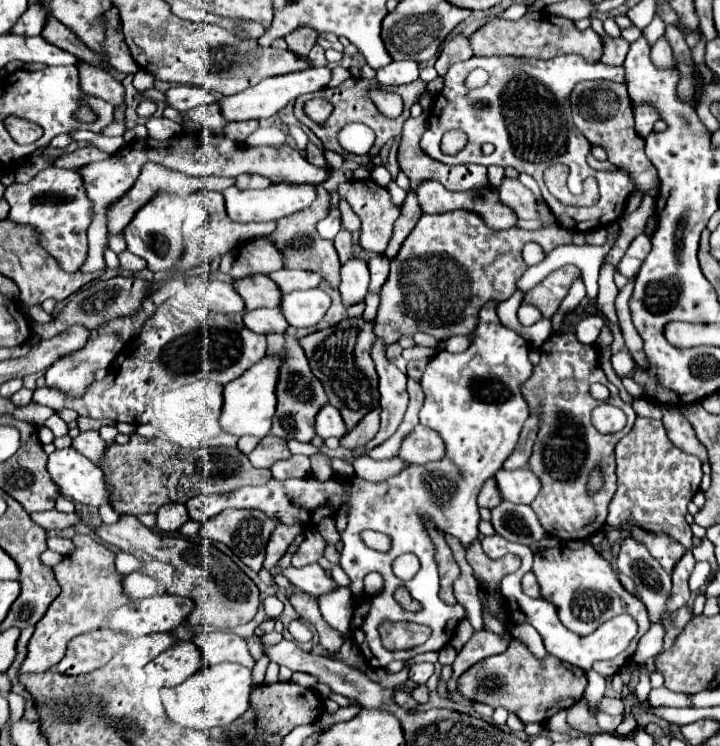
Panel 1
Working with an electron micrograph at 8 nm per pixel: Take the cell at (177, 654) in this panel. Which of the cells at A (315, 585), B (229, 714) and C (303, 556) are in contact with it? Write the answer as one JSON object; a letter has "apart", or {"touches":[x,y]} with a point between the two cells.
{"A":"apart","B":{"touches":[187,677]},"C":"apart"}

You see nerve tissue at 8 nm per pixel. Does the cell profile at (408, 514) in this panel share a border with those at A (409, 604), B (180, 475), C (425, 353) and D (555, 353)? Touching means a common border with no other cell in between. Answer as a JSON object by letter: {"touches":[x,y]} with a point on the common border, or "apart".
{"A":{"touches":[411,598]},"B":{"touches":[227,492]},"C":{"touches":[437,352]},"D":{"touches":[522,390]}}

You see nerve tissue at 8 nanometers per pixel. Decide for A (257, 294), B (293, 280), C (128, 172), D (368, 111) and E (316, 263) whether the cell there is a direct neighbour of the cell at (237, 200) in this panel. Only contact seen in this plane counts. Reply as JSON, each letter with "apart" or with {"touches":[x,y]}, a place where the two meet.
{"A":"apart","B":"apart","C":{"touches":[294,183]},"D":"apart","E":{"touches":[302,208]}}

